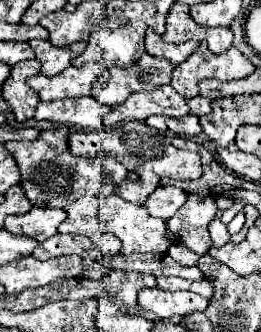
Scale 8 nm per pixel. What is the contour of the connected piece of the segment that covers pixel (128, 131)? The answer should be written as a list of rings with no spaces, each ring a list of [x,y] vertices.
[[[127,122],[119,128],[105,128],[105,130],[93,130],[93,132],[71,132],[69,138],[69,150],[75,156],[95,156],[97,152],[105,152],[115,156],[127,170],[135,170],[141,176],[139,184],[131,184],[125,180],[117,194],[123,196],[127,202],[143,204],[151,192],[159,186],[161,178],[173,178],[173,180],[197,180],[203,174],[201,158],[197,152],[189,150],[177,150],[171,146],[171,138],[155,128],[149,128],[145,122]]]

